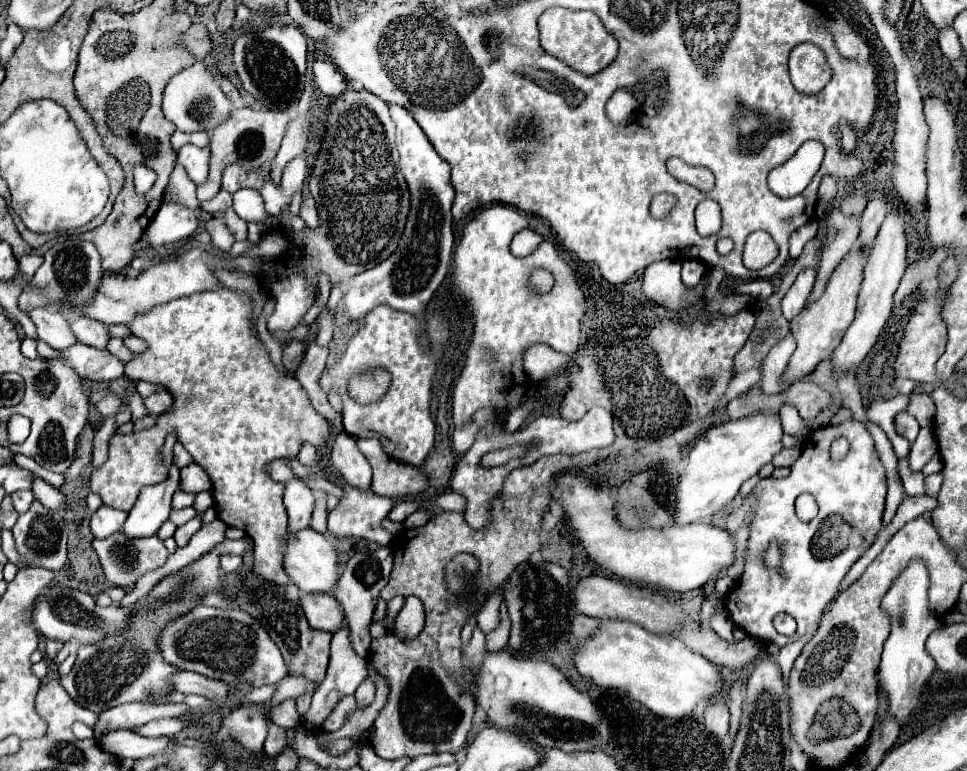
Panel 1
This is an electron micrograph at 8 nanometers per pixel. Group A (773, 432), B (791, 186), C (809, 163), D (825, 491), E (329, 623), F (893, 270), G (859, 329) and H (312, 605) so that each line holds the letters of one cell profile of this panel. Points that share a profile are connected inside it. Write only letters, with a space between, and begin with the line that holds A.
A
B C
D
E H
F G

